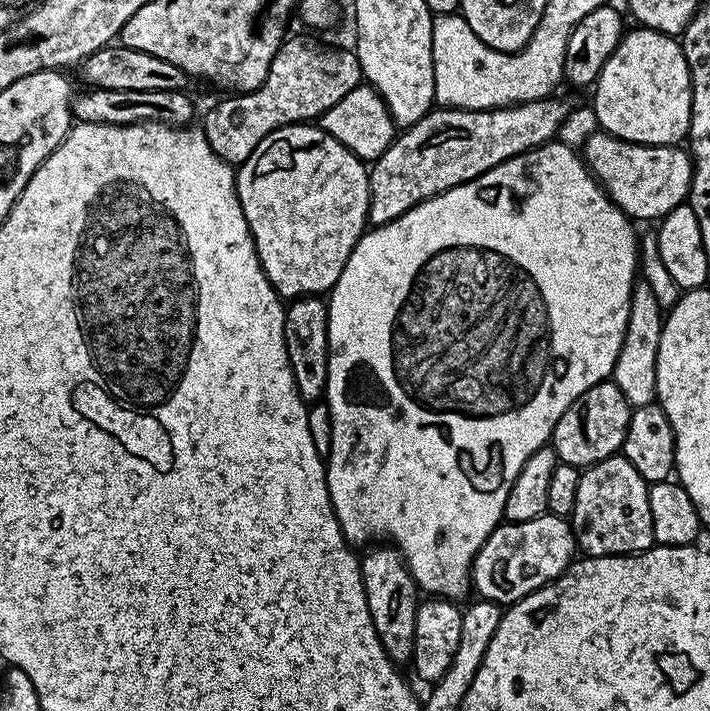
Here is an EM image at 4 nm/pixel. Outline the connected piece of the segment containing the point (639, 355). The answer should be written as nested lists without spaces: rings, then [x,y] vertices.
[[[637,279],[630,298],[630,318],[626,322],[626,338],[622,338],[622,350],[614,362],[611,374],[612,383],[622,390],[626,402],[633,408],[657,403],[656,367],[658,366],[658,342],[662,338],[665,309],[658,304],[648,281]]]

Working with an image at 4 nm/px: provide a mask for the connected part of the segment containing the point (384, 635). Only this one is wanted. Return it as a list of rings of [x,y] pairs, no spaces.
[[[372,546],[365,552],[368,553],[360,560],[360,572],[364,575],[366,602],[370,618],[374,618],[374,630],[378,630],[378,638],[393,664],[407,665],[414,654],[414,618],[418,607],[416,582],[395,547]]]

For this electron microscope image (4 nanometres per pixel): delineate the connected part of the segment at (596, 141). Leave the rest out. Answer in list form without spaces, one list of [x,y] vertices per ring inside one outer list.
[[[596,130],[596,133],[585,142],[582,147],[582,159],[588,166],[589,172],[596,177],[601,188],[608,193],[608,197],[623,210],[633,221],[659,221],[674,206],[685,203],[688,192],[692,188],[692,157],[683,147],[674,144],[635,144],[623,140],[609,132]]]

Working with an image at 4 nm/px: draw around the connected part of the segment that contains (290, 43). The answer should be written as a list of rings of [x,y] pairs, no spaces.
[[[310,36],[287,37],[280,45],[274,60],[267,70],[266,81],[252,92],[237,93],[226,96],[226,99],[214,105],[200,122],[201,132],[210,143],[210,148],[228,164],[239,166],[253,153],[262,138],[274,129],[286,125],[315,121],[324,115],[326,110],[340,102],[342,98],[357,88],[363,81],[361,65],[353,49],[332,48]]]

